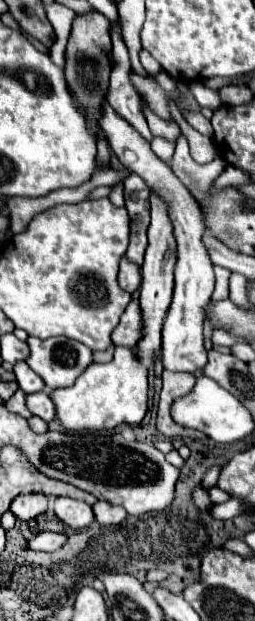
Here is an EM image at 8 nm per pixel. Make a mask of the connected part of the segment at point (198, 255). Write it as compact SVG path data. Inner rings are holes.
M107 103L103 105L101 129L109 141L109 147L119 157L121 165L137 173L149 185L149 189L153 189L157 195L161 195L169 203L169 217L173 221L175 239L177 239L177 265L175 265L173 301L171 301L171 307L167 311L163 331L161 331L161 363L167 371L195 373L203 369L207 363L207 351L203 347L203 321L205 321L203 311L213 295L213 283L215 283L213 263L201 241L205 233L201 209L195 203L195 199L189 195L185 185L173 175L171 167L165 165L151 151L149 143L129 123L125 123Z

